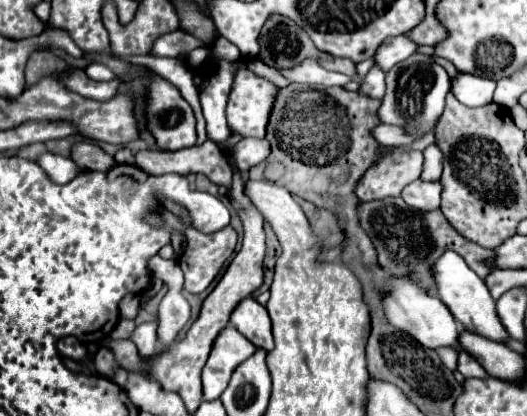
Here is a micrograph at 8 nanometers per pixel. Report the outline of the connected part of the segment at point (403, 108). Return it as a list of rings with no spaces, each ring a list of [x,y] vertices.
[[[413,53],[405,61],[397,63],[393,69],[387,71],[387,91],[381,99],[381,107],[377,111],[379,121],[387,125],[401,125],[413,141],[419,141],[429,131],[435,129],[437,121],[445,109],[445,95],[451,89],[451,81],[447,71],[437,65],[431,57]]]

